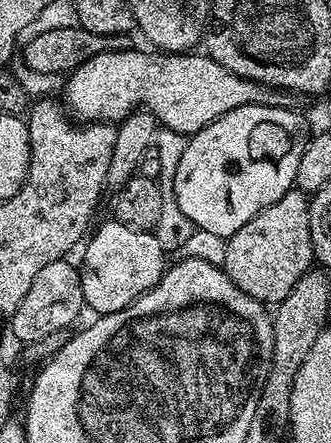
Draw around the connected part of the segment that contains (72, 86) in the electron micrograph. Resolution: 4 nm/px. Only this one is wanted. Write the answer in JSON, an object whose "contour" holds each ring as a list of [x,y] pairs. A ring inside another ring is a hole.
{"contour":[[[130,49],[128,51],[104,51],[99,53],[99,57],[91,57],[91,61],[87,61],[83,65],[76,67],[74,71],[70,71],[68,79],[66,81],[66,87],[63,92],[63,99],[65,99],[64,106],[71,112],[74,120],[82,123],[99,123],[107,122],[111,124],[118,124],[121,120],[125,119],[135,109],[144,109],[150,111],[154,117],[156,117],[158,124],[161,127],[169,127],[172,131],[177,131],[183,136],[194,135],[199,129],[203,129],[211,121],[215,121],[219,117],[223,117],[223,113],[231,113],[231,109],[239,109],[243,105],[267,105],[268,107],[289,107],[291,101],[290,92],[278,91],[275,87],[269,87],[265,83],[256,83],[250,79],[244,79],[239,77],[235,73],[231,73],[223,65],[219,65],[219,61],[215,61],[207,53],[152,53],[148,55],[145,51],[136,51],[136,49]]]}

